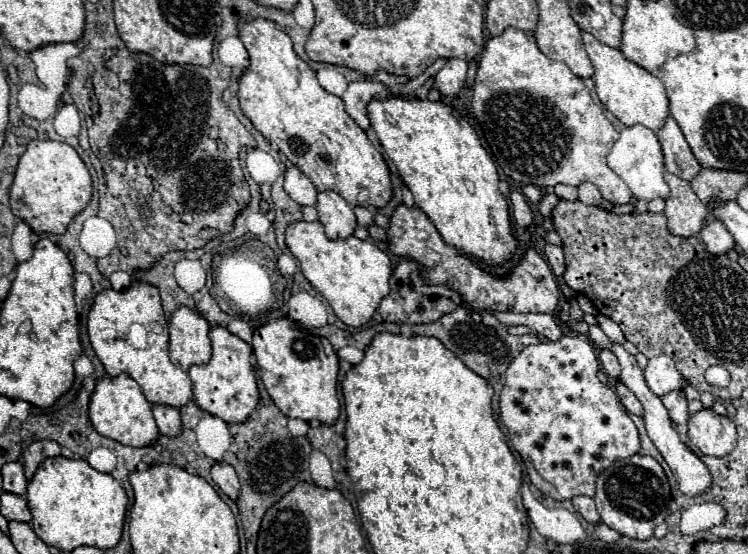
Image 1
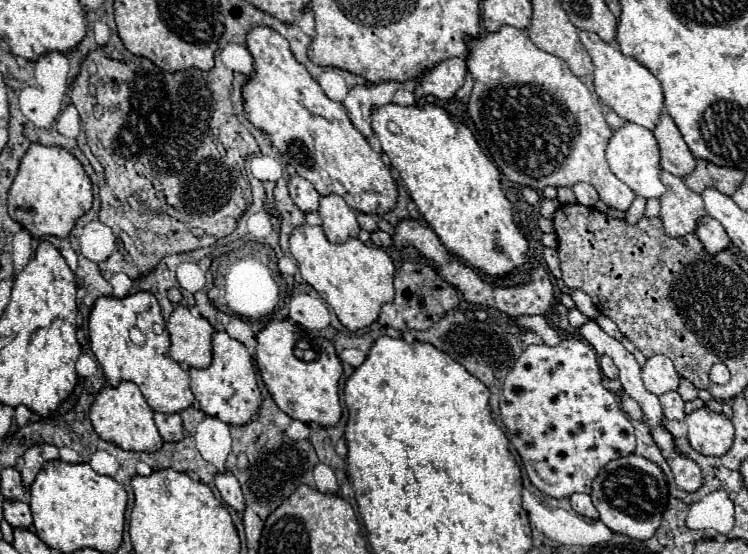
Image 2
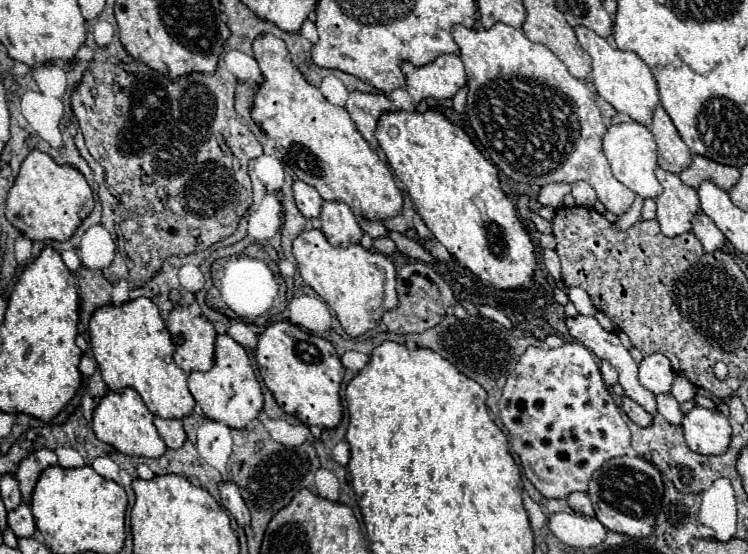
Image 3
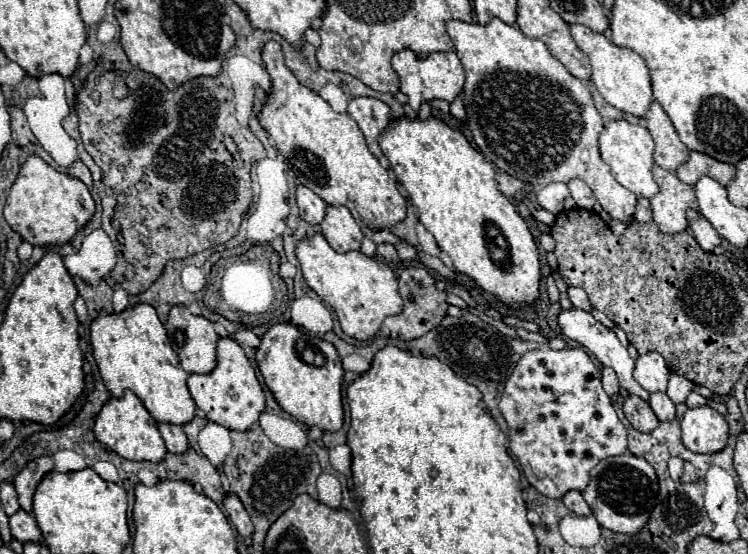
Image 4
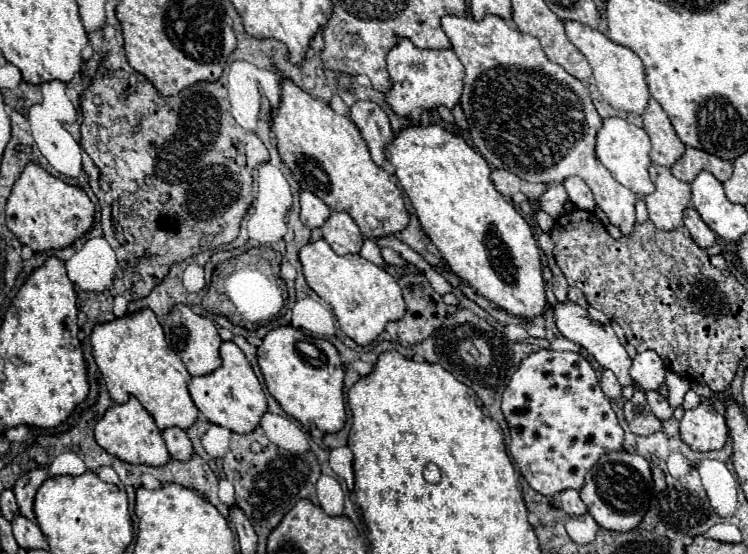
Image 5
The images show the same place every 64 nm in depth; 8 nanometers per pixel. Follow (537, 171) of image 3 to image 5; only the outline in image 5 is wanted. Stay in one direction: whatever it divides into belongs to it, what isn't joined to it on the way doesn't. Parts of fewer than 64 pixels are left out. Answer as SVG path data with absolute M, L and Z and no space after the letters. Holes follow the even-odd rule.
M448 14L440 20L440 24L452 42L452 50L466 68L460 106L464 110L464 116L468 118L472 142L480 150L484 160L490 166L508 170L528 182L552 184L564 182L566 174L580 176L590 186L598 208L608 216L610 224L618 226L620 232L628 236L634 228L636 194L616 182L612 174L596 160L594 144L602 118L598 116L590 100L588 88L580 80L570 76L562 66L552 64L542 52L538 38L520 32L516 26L502 20L500 16L486 16L482 20L474 20L470 16Z

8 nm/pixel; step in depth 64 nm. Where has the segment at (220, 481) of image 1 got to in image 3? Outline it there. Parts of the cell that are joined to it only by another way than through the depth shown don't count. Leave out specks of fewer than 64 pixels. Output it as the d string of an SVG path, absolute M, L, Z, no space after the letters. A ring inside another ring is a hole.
M220 482L220 498L222 498L222 506L234 516L236 524L240 528L248 528L250 526L250 514L248 514L248 508L246 508L236 484Z

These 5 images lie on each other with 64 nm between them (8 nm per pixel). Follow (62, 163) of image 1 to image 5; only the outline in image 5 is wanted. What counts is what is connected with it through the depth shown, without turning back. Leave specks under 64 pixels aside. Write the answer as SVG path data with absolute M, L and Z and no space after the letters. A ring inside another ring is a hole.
M28 164L24 168L24 172L20 174L20 178L16 180L16 184L12 188L12 194L8 198L6 224L8 224L10 232L16 234L20 244L30 246L34 252L62 250L62 248L72 246L80 236L84 236L88 230L92 230L92 226L94 226L94 204L90 202L90 198L86 196L84 190L80 190L76 186L70 186L70 184L50 176L46 170L42 170L36 164Z

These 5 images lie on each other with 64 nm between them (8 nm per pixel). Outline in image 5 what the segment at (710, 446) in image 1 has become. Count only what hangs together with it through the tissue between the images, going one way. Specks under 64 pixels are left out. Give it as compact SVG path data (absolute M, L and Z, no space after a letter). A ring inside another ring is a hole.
M698 404L696 408L684 412L684 418L680 420L680 436L692 450L708 452L724 446L728 428L724 416L710 404Z

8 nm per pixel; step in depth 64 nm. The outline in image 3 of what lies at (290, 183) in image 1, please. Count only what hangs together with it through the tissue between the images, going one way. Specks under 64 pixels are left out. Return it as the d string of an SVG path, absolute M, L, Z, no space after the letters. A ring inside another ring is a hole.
M294 182L292 190L294 190L296 206L302 212L302 216L306 220L320 218L320 212L322 212L322 198L320 198L320 194L312 186L308 186L304 182Z

